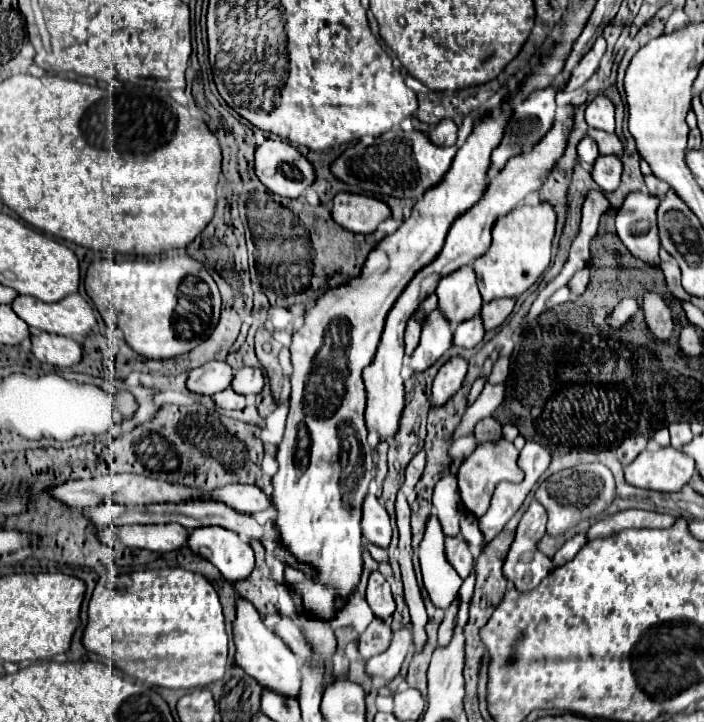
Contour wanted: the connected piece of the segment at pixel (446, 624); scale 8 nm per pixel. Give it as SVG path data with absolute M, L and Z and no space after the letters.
M455 600L455 604L449 610L445 610L445 618L443 618L441 626L439 626L439 646L447 646L449 644L451 636L453 636L455 614L457 614L457 600Z

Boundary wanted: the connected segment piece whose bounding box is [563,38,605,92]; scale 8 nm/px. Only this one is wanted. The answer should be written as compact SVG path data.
M599 38L595 42L595 46L583 56L583 60L573 68L571 78L567 80L567 84L563 86L563 90L569 92L569 90L575 90L575 88L581 88L595 74L595 70L599 66L599 60L601 60L603 54L605 54L605 40Z

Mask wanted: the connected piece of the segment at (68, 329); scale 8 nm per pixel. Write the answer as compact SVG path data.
M71 294L55 304L33 296L17 296L11 306L31 328L59 336L85 338L97 326L95 312L81 294Z

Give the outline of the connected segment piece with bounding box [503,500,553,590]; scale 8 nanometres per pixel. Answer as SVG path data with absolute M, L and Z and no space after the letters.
M533 500L519 522L515 542L503 564L505 578L519 590L535 588L553 570L551 558L535 548L537 540L545 534L545 524L547 512L537 500Z

